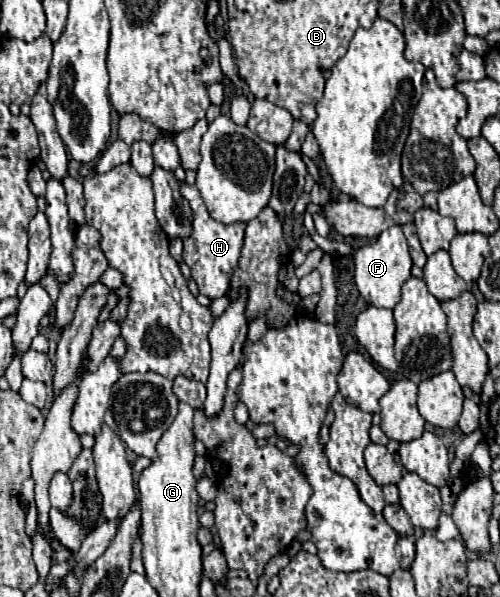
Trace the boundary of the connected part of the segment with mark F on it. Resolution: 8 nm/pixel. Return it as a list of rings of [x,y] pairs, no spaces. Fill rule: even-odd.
[[[400,226],[384,230],[374,244],[358,248],[354,252],[354,268],[356,268],[354,282],[360,296],[376,308],[394,308],[400,300],[400,288],[410,278],[410,268],[412,268],[408,244]]]

